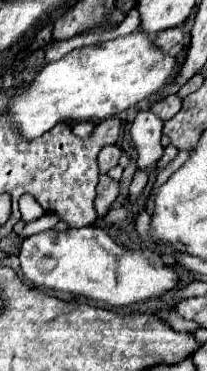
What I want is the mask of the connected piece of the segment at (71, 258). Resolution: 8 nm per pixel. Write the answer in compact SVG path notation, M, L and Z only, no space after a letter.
M96 226L70 228L68 232L46 230L28 236L20 248L20 266L34 286L96 298L110 306L128 306L156 298L178 286L178 272L164 266L154 250L128 250Z

